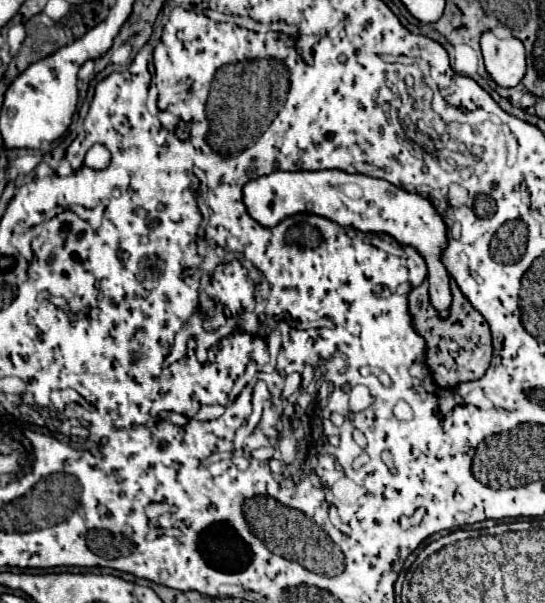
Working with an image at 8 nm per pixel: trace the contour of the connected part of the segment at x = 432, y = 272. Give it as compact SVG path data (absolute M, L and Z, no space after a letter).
M339 169L331 171L275 171L267 177L259 177L249 181L243 187L243 203L251 219L255 219L261 227L275 227L283 219L309 213L335 221L343 227L355 227L363 233L389 235L399 245L409 245L419 253L429 253L425 257L429 271L429 295L435 309L445 317L451 305L449 291L449 273L441 261L441 255L447 249L447 225L435 205L419 193L409 193L399 189L385 179L375 179L367 175L349 175Z

